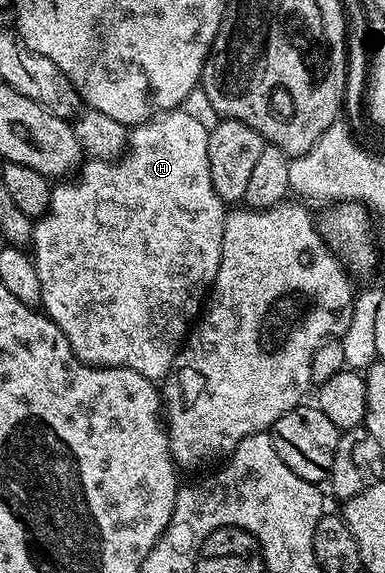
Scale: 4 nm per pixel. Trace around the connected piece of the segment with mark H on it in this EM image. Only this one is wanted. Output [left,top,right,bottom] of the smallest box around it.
[30,108,225,379]

